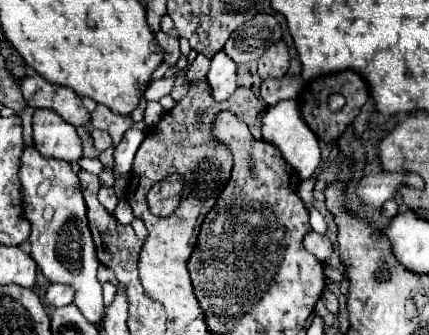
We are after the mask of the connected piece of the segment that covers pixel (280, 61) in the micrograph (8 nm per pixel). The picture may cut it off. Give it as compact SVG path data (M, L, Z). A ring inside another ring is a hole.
M278 42L272 46L272 50L266 50L264 56L258 62L258 76L262 80L266 78L282 78L284 72L288 72L288 48L284 42Z

